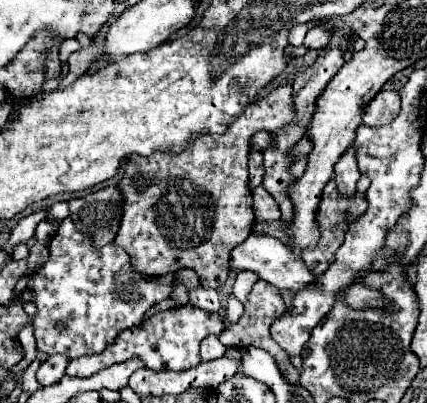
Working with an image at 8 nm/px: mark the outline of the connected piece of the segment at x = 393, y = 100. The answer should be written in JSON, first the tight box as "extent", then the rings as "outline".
{"extent":[363,90,399,126],"outline":[[[381,90],[363,114],[365,126],[385,126],[399,114],[399,94],[395,90]]]}

